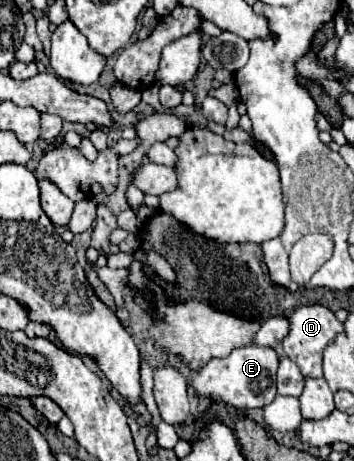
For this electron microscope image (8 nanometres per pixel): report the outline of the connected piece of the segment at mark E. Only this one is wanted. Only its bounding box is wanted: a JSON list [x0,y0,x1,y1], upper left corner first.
[194,347,278,409]

